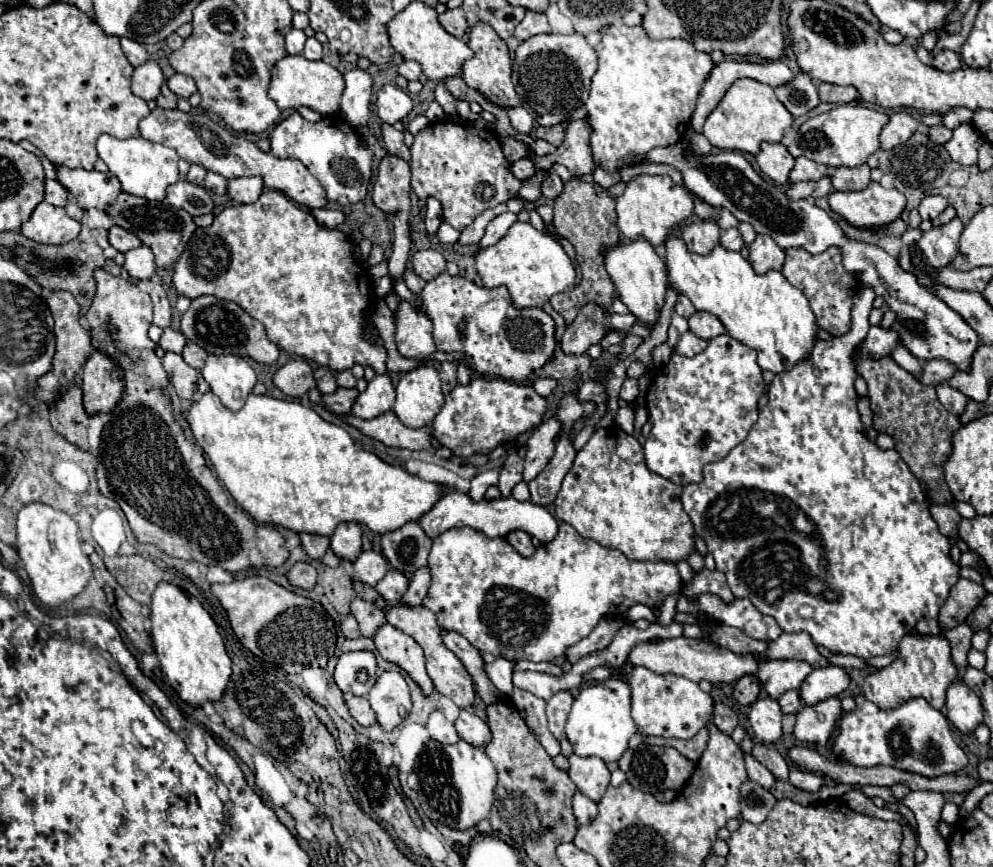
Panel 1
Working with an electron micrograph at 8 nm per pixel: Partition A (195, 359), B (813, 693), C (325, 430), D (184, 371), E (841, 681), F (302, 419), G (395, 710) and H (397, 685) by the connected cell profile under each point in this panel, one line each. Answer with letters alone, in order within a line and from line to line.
A
B E
C F
D
G H

